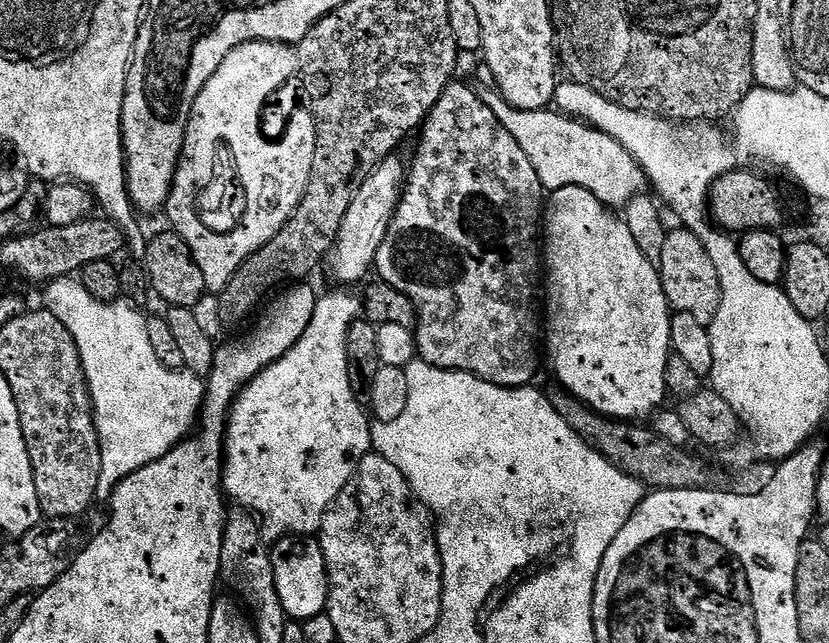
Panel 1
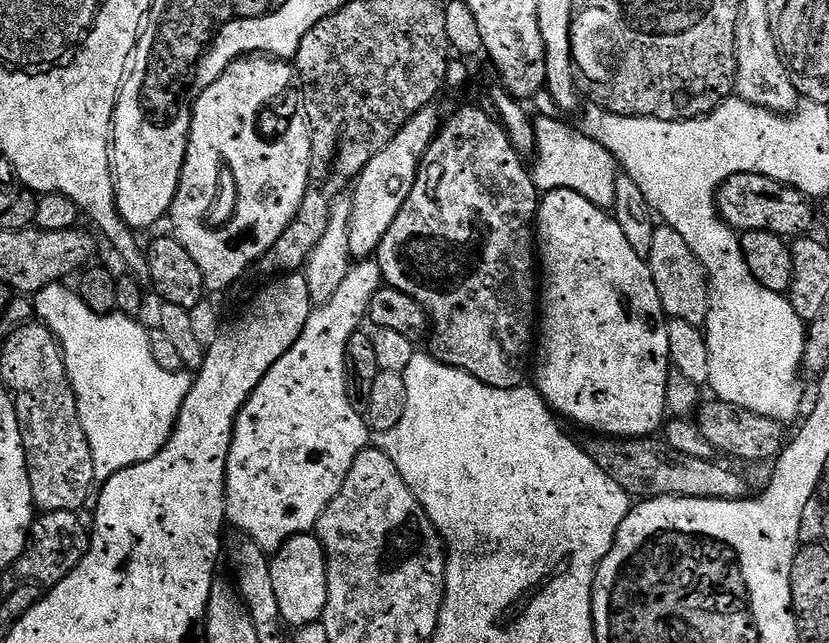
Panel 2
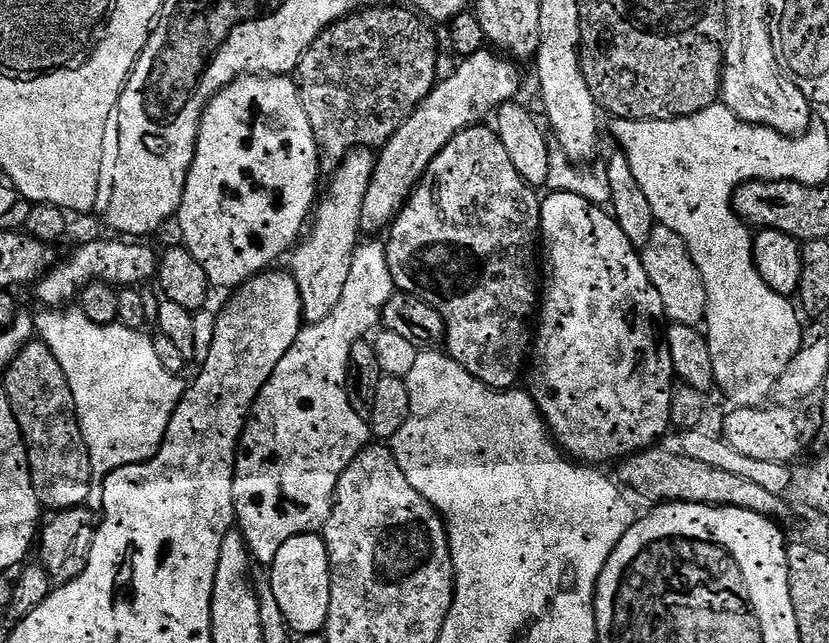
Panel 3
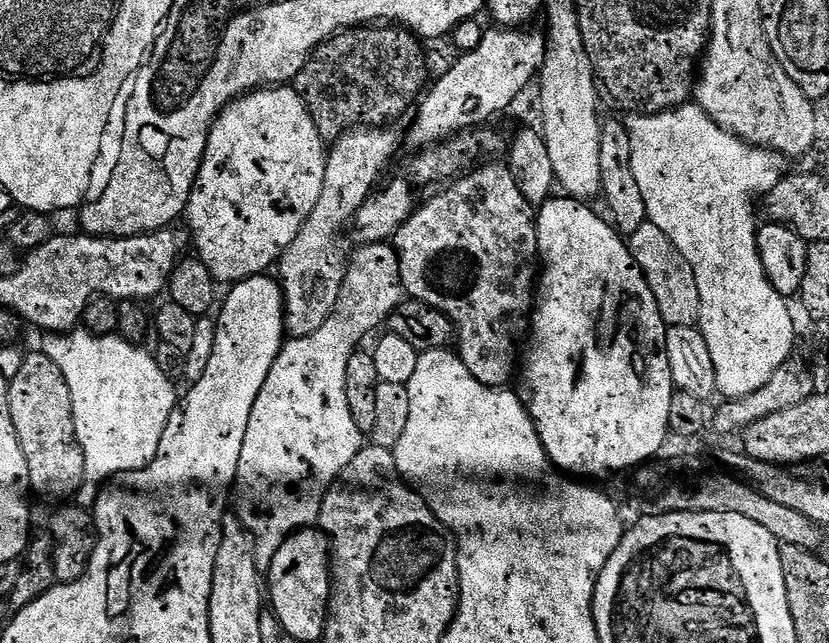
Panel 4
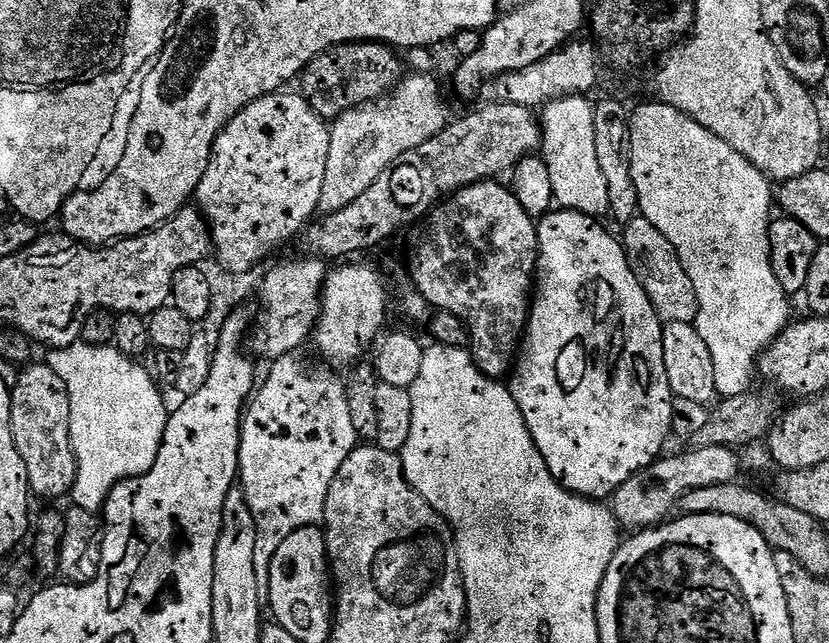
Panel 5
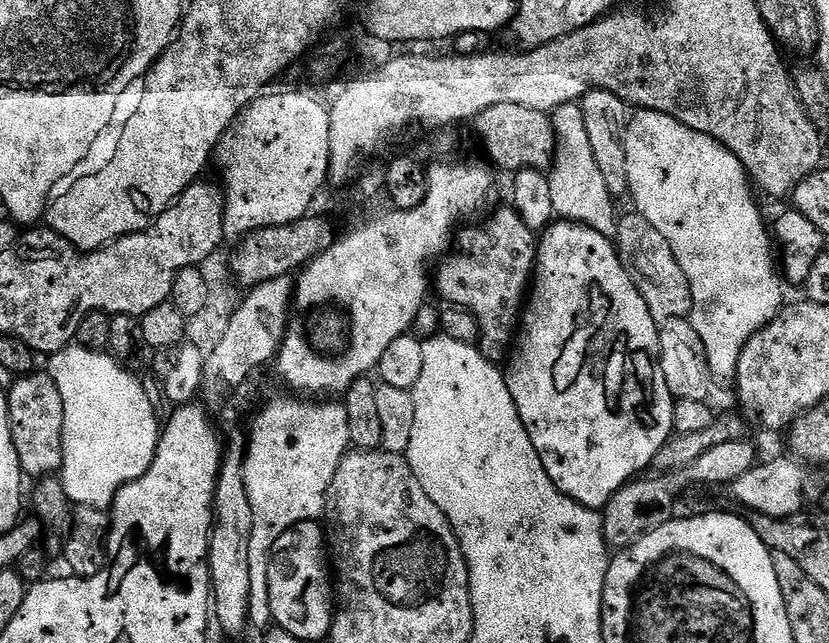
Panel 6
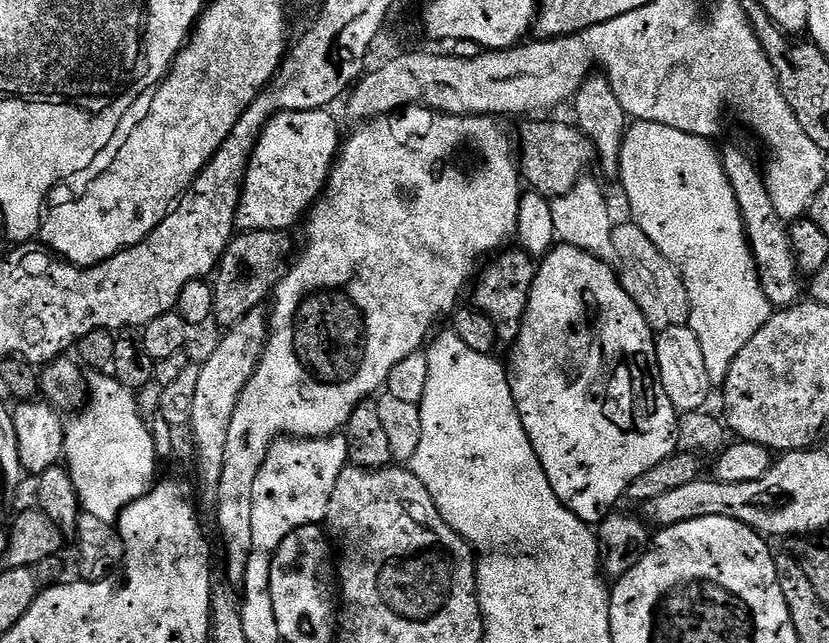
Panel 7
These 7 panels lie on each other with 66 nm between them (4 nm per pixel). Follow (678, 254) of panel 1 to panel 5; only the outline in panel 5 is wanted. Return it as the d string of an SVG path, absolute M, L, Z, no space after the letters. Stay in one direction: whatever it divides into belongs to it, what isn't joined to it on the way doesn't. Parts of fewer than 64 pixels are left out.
M635 216L629 224L623 225L622 243L628 265L634 270L638 282L642 282L642 290L650 298L658 318L664 324L682 322L695 325L698 314L698 294L694 294L694 282L690 282L690 274L682 267L676 248L670 246L666 234L658 230L644 216Z

